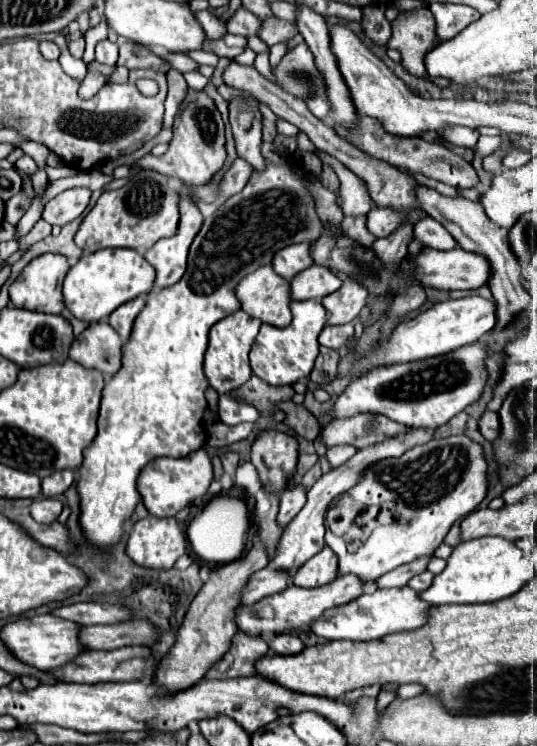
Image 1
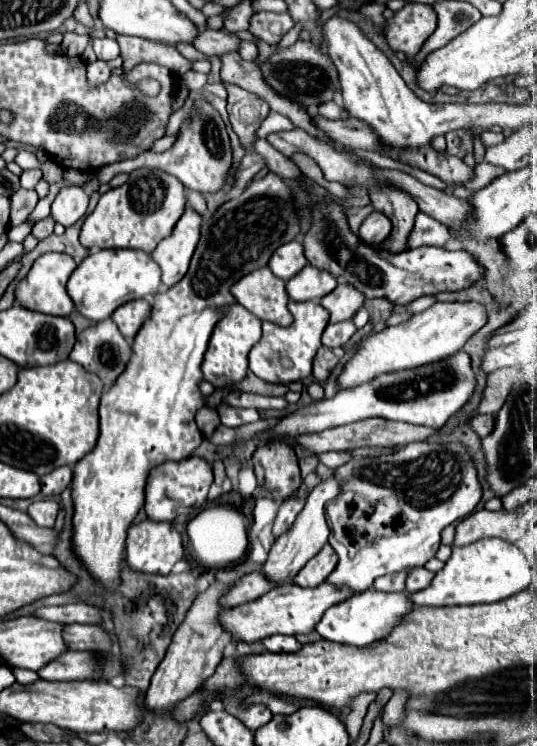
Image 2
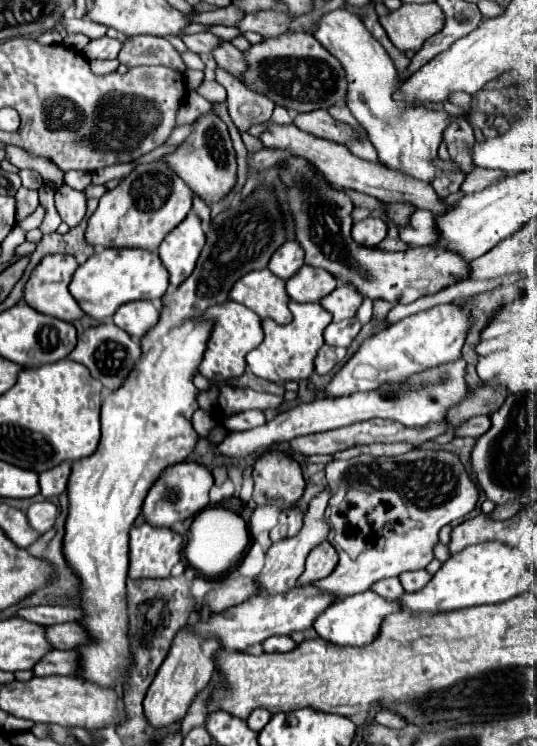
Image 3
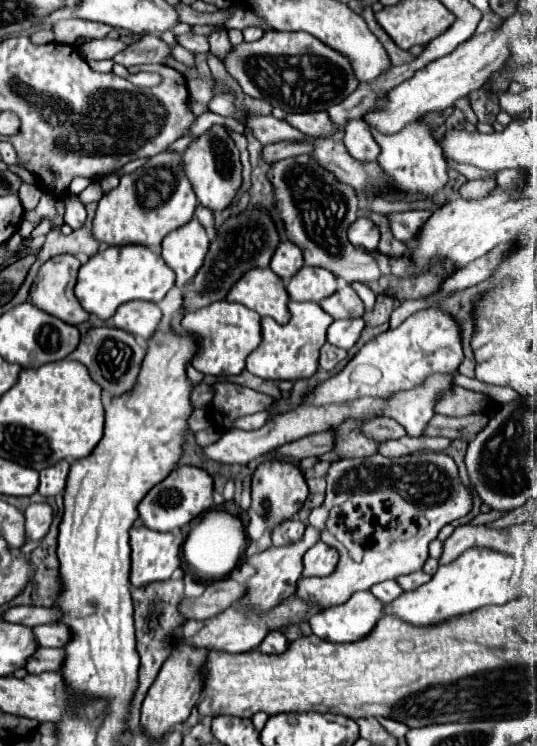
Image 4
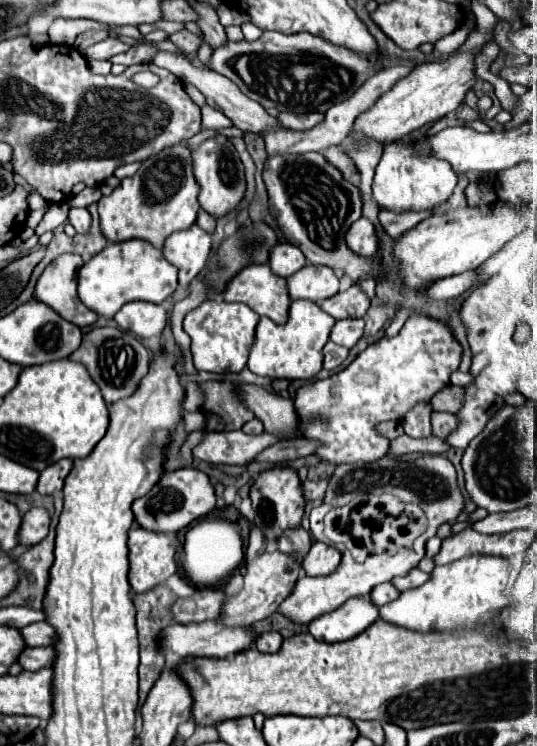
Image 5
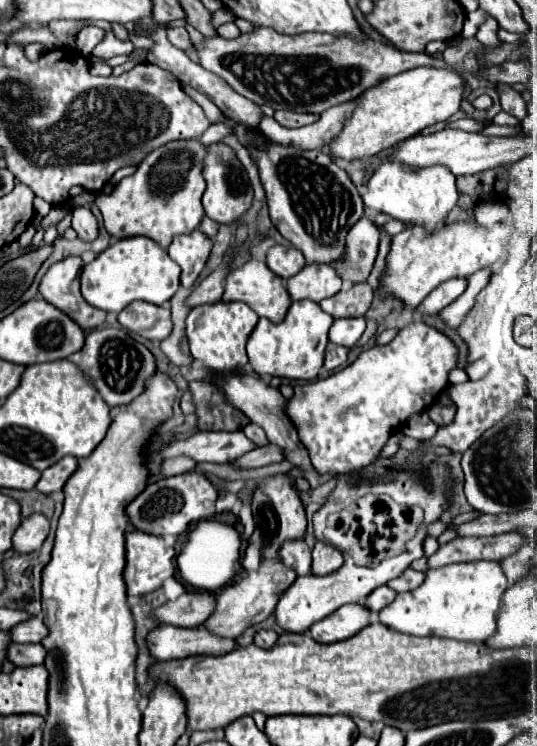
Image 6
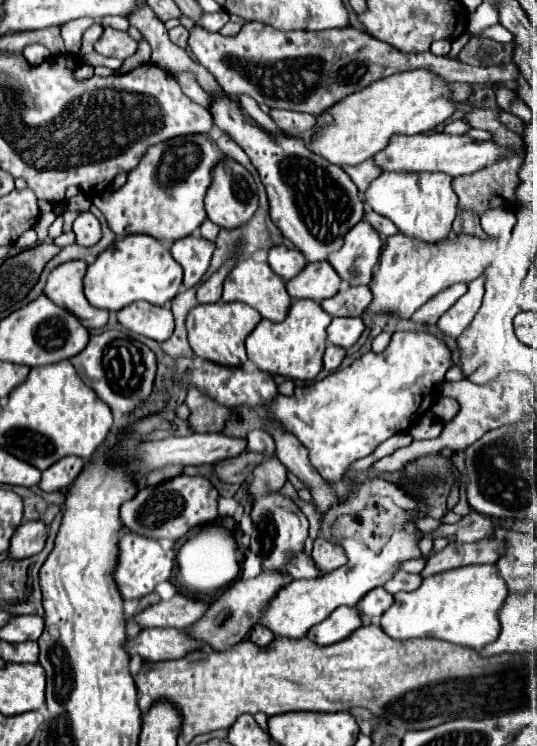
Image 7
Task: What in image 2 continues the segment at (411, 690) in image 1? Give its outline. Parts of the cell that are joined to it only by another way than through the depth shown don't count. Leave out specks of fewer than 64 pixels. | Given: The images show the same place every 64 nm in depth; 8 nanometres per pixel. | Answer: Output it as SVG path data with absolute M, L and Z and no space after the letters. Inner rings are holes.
M396 692L388 704L384 706L384 712L382 712L382 722L386 726L398 726L402 720L404 720L404 702L406 702L406 694L404 692Z

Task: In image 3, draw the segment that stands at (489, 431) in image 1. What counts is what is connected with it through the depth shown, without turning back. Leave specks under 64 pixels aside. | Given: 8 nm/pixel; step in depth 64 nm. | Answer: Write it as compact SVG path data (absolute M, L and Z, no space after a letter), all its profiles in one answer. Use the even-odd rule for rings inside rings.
M489 415L474 416L474 418L466 420L464 424L456 426L456 428L454 428L454 436L458 436L458 438L464 438L464 436L478 438L478 436L482 436L488 428L490 428Z

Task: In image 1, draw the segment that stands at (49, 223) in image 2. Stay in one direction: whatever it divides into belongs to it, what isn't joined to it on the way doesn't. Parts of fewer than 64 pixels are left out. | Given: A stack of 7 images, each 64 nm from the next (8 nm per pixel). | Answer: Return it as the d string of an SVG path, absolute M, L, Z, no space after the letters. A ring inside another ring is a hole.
M42 218L36 222L32 231L30 231L24 238L20 238L19 250L26 250L32 244L46 238L51 233L51 225L49 225Z

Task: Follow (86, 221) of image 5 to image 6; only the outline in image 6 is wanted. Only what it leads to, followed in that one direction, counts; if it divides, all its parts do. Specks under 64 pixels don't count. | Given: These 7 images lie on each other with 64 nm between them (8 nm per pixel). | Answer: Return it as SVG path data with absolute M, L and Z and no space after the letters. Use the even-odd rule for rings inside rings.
M78 206L72 210L72 228L76 230L80 240L84 240L84 242L96 240L98 222L88 206Z

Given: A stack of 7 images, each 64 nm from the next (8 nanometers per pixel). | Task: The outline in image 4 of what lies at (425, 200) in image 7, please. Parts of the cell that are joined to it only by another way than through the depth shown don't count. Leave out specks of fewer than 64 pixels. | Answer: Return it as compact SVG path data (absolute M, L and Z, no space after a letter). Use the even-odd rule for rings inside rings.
M418 120L416 124L406 126L394 136L372 132L374 140L380 144L382 152L378 156L378 166L384 174L384 192L394 194L398 202L408 202L410 196L422 196L432 200L440 190L444 190L450 182L448 162L442 158L442 150L432 138L432 130Z

